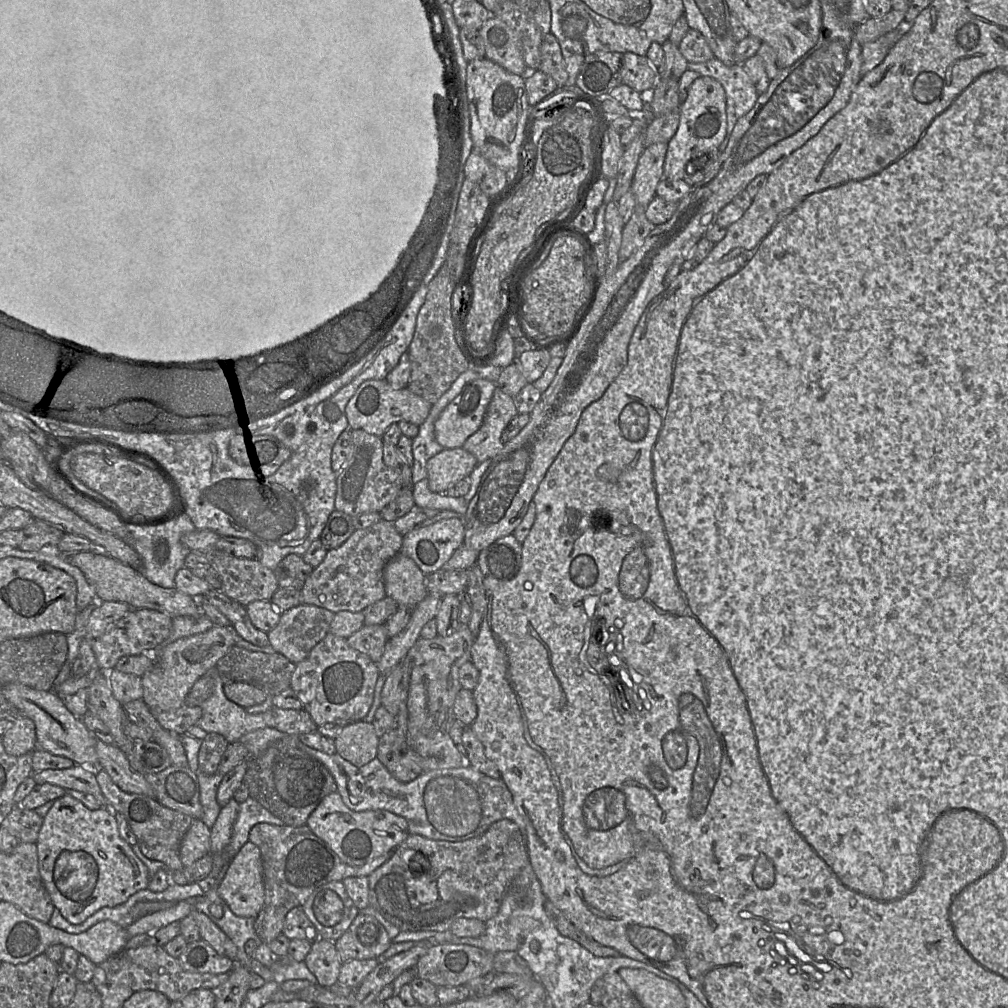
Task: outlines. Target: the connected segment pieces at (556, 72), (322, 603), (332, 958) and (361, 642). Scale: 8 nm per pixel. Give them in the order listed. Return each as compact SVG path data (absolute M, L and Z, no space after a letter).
M548 33L541 43L539 70L552 77L558 87L569 84L561 47L552 33Z
M380 520L354 533L338 548L327 551L322 563L314 568L301 589L301 604L315 605L333 613L341 611L362 612L384 599L384 568L400 553L403 536L393 522Z
M319 938L312 944L304 962L316 977L317 985L328 988L338 983L343 963L339 958L334 942Z
M385 624L364 625L347 639L347 643L377 664L389 639Z

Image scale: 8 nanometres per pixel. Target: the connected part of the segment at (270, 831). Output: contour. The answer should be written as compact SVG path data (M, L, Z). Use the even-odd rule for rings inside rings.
M258 823L250 830L249 841L260 849L262 858L264 904L254 919L254 929L257 936L265 943L282 934L287 913L295 907L302 907L310 894L319 886L343 881L348 877L369 876L386 863L393 853L385 853L364 865L350 865L342 861L306 824L293 827Z

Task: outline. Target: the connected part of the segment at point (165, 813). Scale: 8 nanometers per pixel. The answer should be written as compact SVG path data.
M96 769L95 773L107 807L124 816L141 852L149 859L163 862L168 871L182 871L184 867L179 857L180 845L194 818L165 807L155 797L124 792L101 769Z

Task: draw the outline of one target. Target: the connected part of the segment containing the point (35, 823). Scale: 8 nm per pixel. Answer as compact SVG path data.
M16 805L4 819L5 827L19 843L35 843L43 823L43 818L36 811Z

